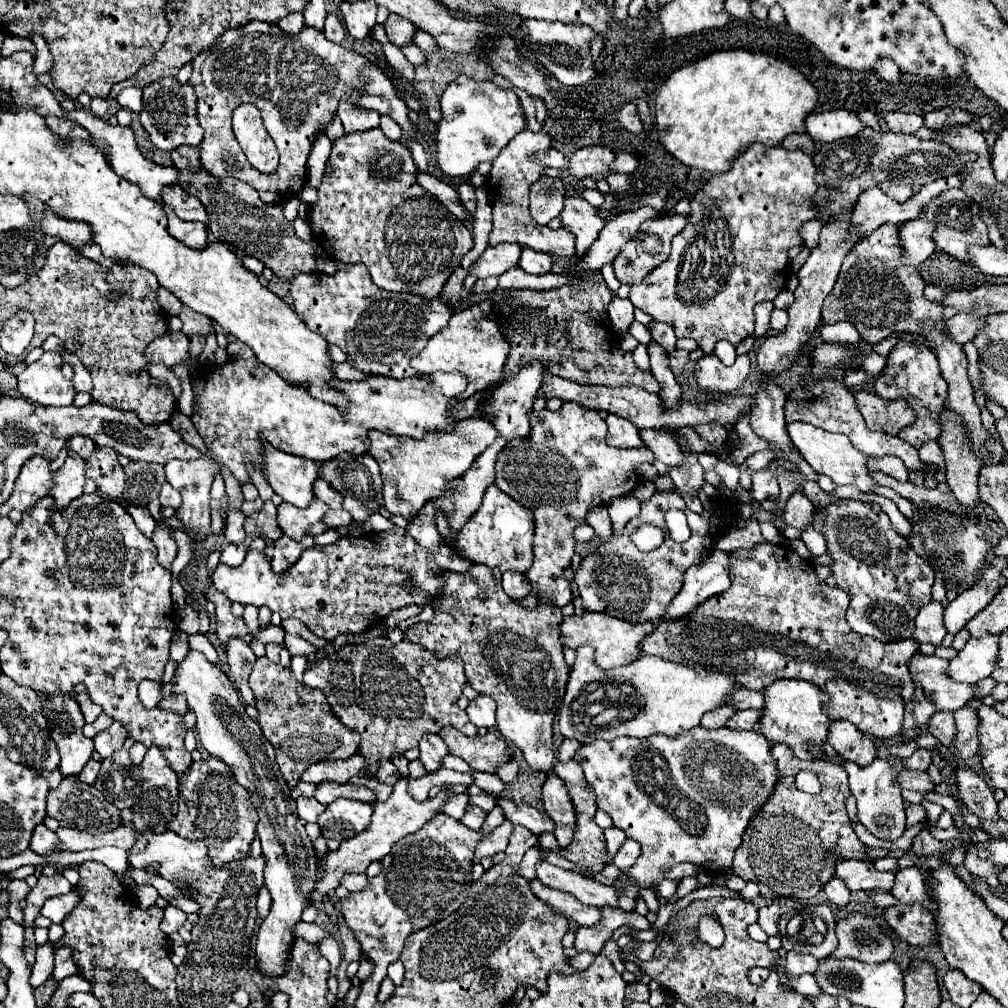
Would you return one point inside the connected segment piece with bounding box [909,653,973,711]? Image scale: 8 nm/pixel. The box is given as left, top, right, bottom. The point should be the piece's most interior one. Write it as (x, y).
(927, 672)

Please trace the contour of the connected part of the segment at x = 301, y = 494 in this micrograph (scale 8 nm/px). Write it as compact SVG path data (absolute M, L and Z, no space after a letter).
M259 435L263 445L261 463L265 465L263 473L271 489L285 501L298 508L305 508L313 501L313 481L317 479L317 461L309 461L305 457L293 457L289 453L281 453L269 441Z

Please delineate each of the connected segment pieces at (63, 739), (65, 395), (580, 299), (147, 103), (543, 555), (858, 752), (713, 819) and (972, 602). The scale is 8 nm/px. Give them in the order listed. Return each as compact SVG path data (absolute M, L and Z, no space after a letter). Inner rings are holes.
M37 691L37 695L43 697L43 707L45 707L45 719L49 723L49 731L51 731L51 737L53 741L57 743L57 749L59 749L59 755L61 755L61 761L59 761L59 771L61 775L69 777L69 775L77 775L81 773L81 769L85 767L85 763L91 759L91 753L93 753L93 739L87 739L83 735L83 713L75 701L73 695L67 695L67 693L43 693L43 691Z
M45 351L17 376L21 395L37 405L71 405L77 391L73 383L63 377L61 366L60 353Z
M583 281L581 285L563 285L549 291L511 289L495 291L489 297L497 313L499 329L509 341L509 357L505 361L503 377L513 377L525 365L543 361L553 375L585 385L637 385L645 391L659 393L657 381L649 371L641 371L633 363L633 355L623 351L619 337L611 325L607 307L613 291L603 283ZM571 335L571 339L567 339Z
M163 77L143 89L143 111L139 119L153 145L161 150L172 151L182 145L196 147L203 140L203 129L195 115L193 89L189 89L189 83L181 85L175 77Z
M567 401L559 411L531 411L529 421L529 437L509 441L509 445L499 453L495 485L535 513L535 557L525 579L535 585L537 593L552 599L555 605L565 607L573 599L571 583L565 579L563 569L571 563L575 553L575 527L585 523L585 515L591 507L609 503L611 497L633 493L639 481L635 465L645 461L651 463L655 457L647 447L609 447L605 443L605 421L601 415L577 403Z
M831 721L827 743L847 761L867 767L875 759L875 745L871 737L857 731L849 721Z
M693 727L677 737L667 737L667 735L653 735L653 737L647 737L647 739L633 739L633 737L617 737L613 741L593 741L591 745L583 745L575 755L573 759L581 765L583 773L585 773L585 779L589 781L589 785L595 789L595 795L597 795L597 807L607 813L611 819L613 819L613 825L623 829L627 837L633 837L635 841L641 843L641 855L639 859L635 861L635 865L629 869L627 877L635 883L635 885L615 885L615 893L617 893L617 905L625 911L633 911L635 909L635 903L637 903L637 897L639 897L639 891L645 889L645 887L653 887L665 897L670 899L676 892L677 883L674 880L665 879L665 871L669 871L673 865L677 863L695 863L699 867L703 867L707 873L723 873L731 867L731 861L733 861L733 853L735 849L741 845L741 837L745 833L745 827L751 819L751 815L761 809L761 805L765 805L765 801L769 799L769 795L773 793L775 785L779 783L779 773L777 773L777 765L775 765L775 759L771 757L771 745L769 741L765 741L765 737L757 731L731 731L727 727L721 727L721 729L701 729L701 727Z
M993 557L991 561L987 561L985 571L973 583L973 587L961 591L959 597L951 601L943 615L947 633L955 635L957 631L961 631L967 625L967 621L971 621L995 597L995 593L1005 585L1005 577L1001 575L1005 567L1007 567L1005 557Z

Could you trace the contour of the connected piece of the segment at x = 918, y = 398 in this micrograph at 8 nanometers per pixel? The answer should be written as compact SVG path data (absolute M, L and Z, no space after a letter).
M899 341L891 349L891 353L887 355L887 365L885 365L881 377L875 379L873 393L877 393L879 397L883 397L887 401L901 397L913 407L917 419L911 427L905 427L899 431L901 439L911 443L915 449L919 449L927 441L937 439L937 433L939 433L937 417L939 417L939 411L943 409L945 399L947 399L947 385L945 385L945 379L941 377L937 357L929 347L925 347L925 345L915 347L915 345L909 345L905 341Z

